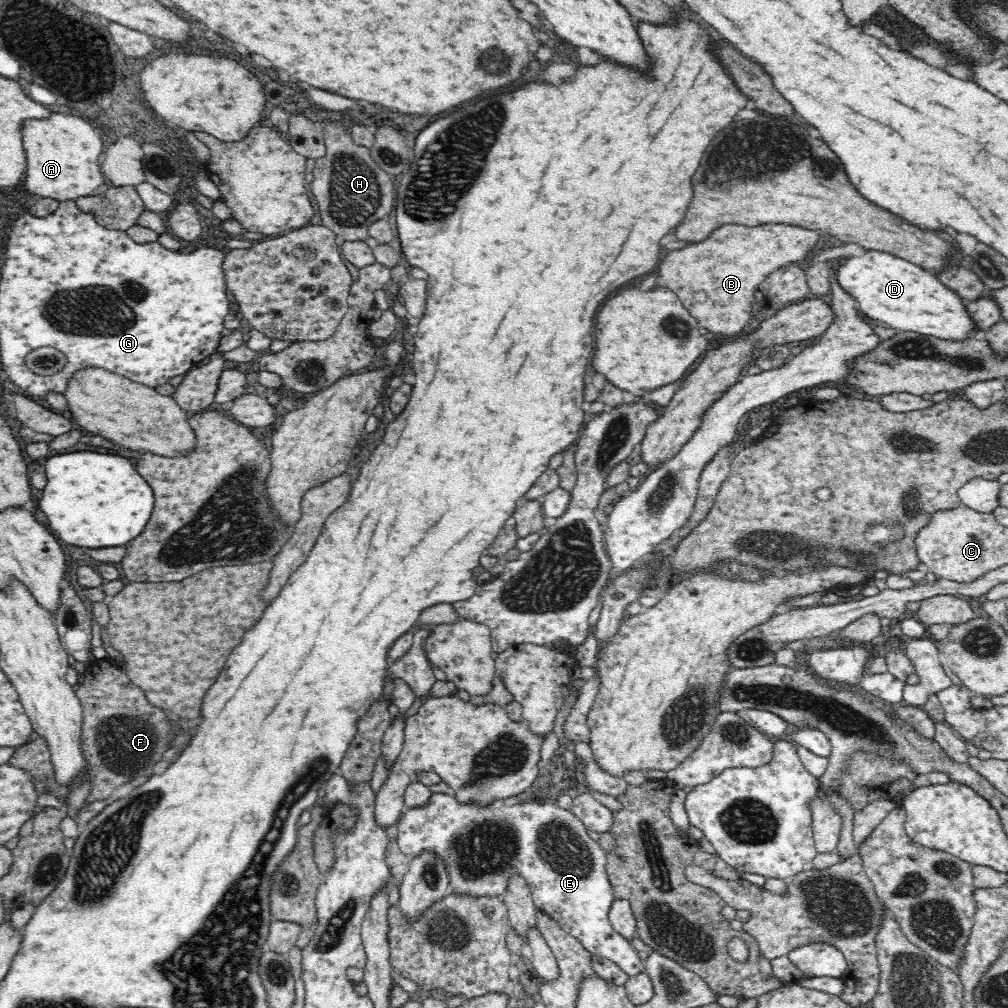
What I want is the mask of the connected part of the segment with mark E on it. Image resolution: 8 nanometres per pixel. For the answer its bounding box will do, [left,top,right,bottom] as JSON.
[395,792,645,977]

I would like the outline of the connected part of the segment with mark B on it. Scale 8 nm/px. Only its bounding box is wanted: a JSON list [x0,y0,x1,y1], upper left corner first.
[658,224,819,340]

